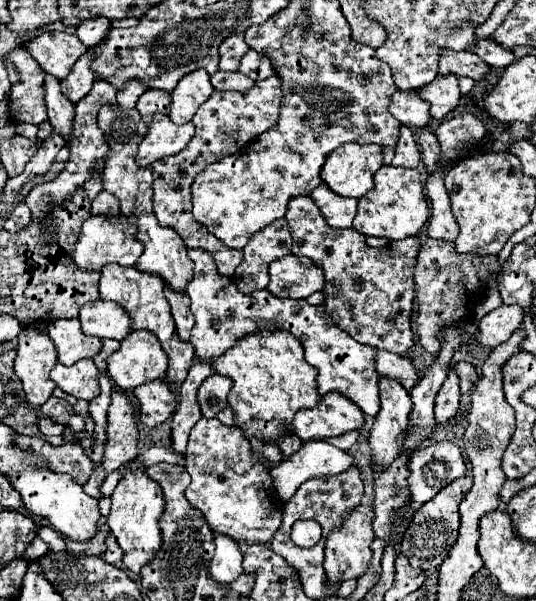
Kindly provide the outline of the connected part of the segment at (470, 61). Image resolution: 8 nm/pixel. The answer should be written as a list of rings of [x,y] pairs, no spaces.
[[[449,48],[441,50],[439,56],[439,74],[455,74],[469,76],[473,80],[481,80],[487,74],[489,66],[473,52],[451,52]]]

